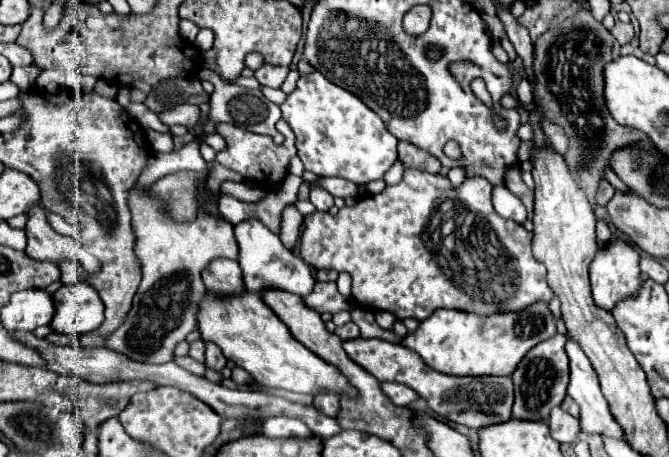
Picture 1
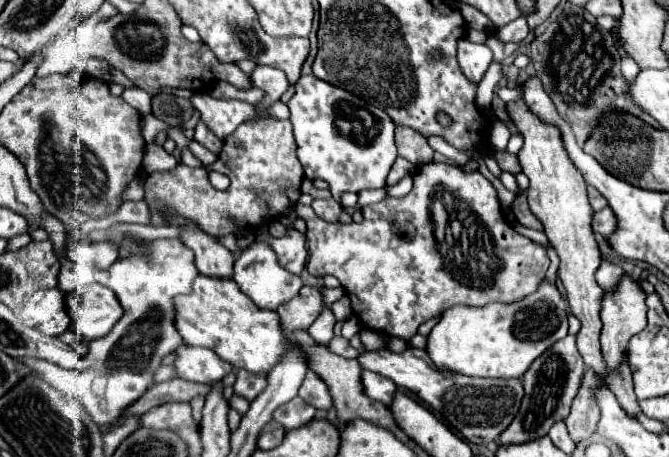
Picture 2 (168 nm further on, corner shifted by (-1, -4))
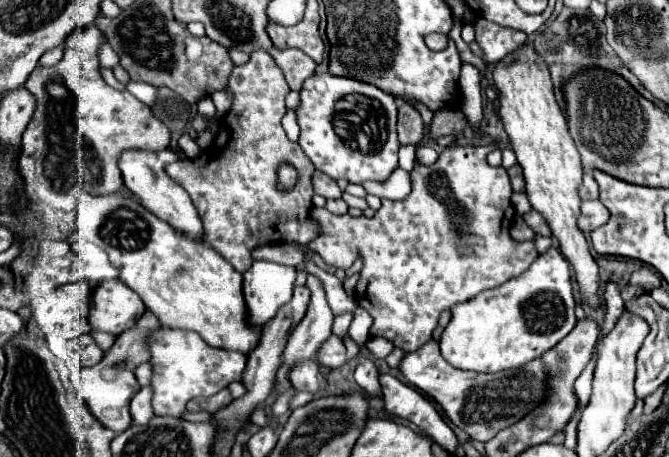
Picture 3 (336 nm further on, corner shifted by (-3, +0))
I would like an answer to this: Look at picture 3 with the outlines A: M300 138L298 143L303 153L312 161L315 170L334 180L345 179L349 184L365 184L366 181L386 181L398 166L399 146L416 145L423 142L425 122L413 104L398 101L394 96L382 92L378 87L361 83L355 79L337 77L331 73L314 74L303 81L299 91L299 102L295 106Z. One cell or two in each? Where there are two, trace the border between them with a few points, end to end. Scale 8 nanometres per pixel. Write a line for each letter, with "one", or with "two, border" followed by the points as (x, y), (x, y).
A: two, border (398, 102), (396, 106), (396, 134), (399, 145)

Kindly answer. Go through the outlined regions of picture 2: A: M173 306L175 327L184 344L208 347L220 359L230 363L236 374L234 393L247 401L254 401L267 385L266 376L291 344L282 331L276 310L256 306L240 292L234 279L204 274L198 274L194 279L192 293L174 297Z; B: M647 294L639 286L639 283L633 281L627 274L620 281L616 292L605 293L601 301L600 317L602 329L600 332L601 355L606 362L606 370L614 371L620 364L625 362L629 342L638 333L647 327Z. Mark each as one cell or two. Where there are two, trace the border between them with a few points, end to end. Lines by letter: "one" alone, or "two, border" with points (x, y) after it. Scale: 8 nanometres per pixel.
A: two, border (235, 371), (239, 368), (245, 368), (250, 372), (259, 372), (265, 376)
B: one

